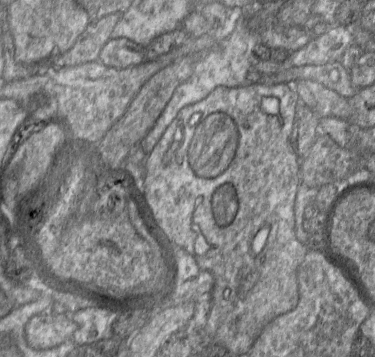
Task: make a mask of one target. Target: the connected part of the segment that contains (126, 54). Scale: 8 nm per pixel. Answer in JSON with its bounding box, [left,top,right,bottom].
[98,38,146,69]

